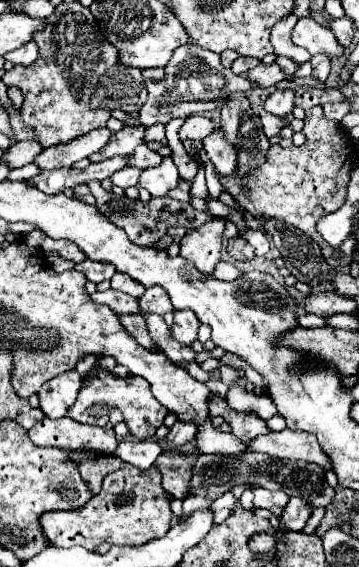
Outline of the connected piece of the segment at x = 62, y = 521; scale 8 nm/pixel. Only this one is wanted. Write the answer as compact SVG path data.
M123 464L121 470L105 476L101 492L85 506L69 512L47 512L41 516L41 526L49 542L61 548L83 546L95 550L103 542L115 546L143 546L167 534L173 516L171 500L173 496L163 490L161 472L155 466L141 472L131 464Z

